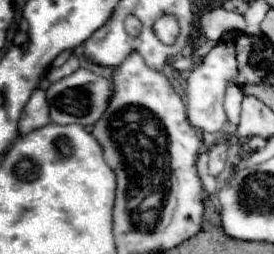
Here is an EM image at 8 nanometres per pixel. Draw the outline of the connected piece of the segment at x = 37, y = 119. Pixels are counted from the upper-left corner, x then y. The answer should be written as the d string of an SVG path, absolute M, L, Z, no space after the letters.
M36 89L20 117L20 125L18 125L20 135L30 133L32 129L40 129L48 123L50 123L50 105L46 101L46 93L44 89Z

